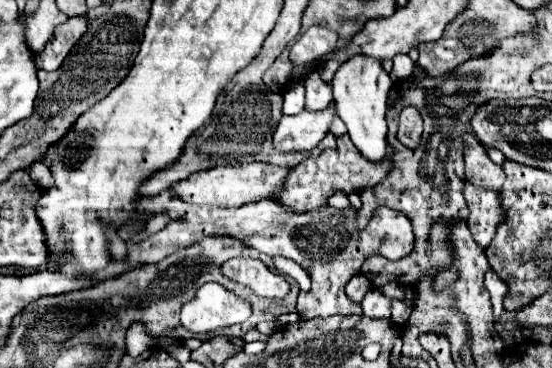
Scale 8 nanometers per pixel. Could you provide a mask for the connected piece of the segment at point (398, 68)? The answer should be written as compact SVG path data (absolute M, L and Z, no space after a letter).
M397 53L393 57L393 71L391 71L391 79L393 81L401 81L405 77L409 77L413 73L413 67L415 63L409 59L409 55L405 53Z

